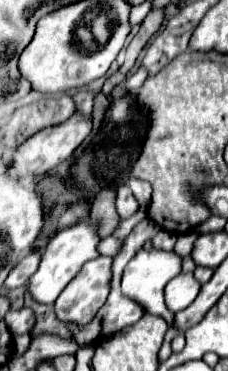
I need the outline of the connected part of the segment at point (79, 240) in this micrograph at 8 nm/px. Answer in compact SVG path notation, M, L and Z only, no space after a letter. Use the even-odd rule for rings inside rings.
M82 220L80 224L74 224L70 228L60 230L48 242L48 246L46 246L46 250L42 254L38 270L28 280L28 292L30 292L32 300L38 302L38 304L54 304L56 298L60 296L60 292L68 286L68 282L80 272L82 264L98 256L98 252L96 252L98 242L100 242L100 236L96 232L96 226L88 224L86 220Z

